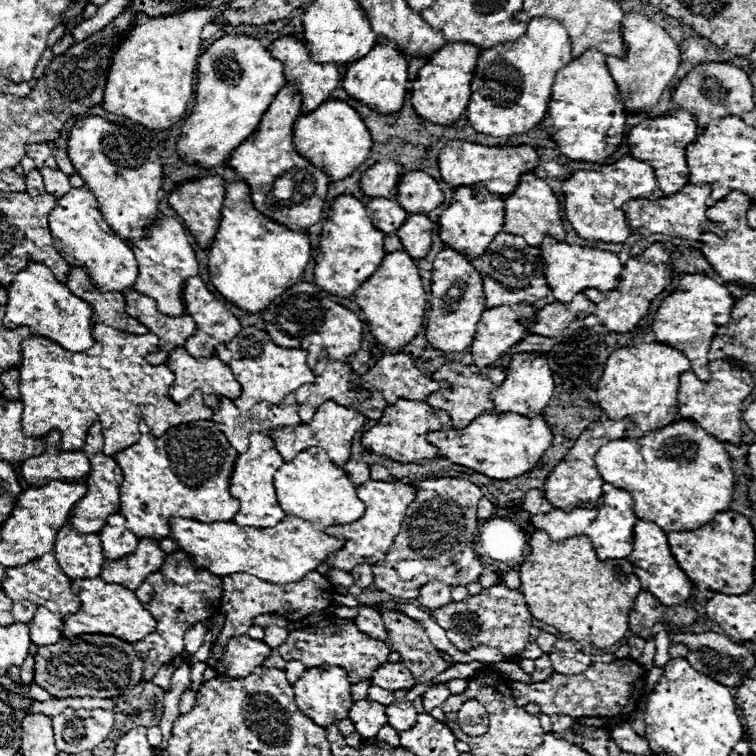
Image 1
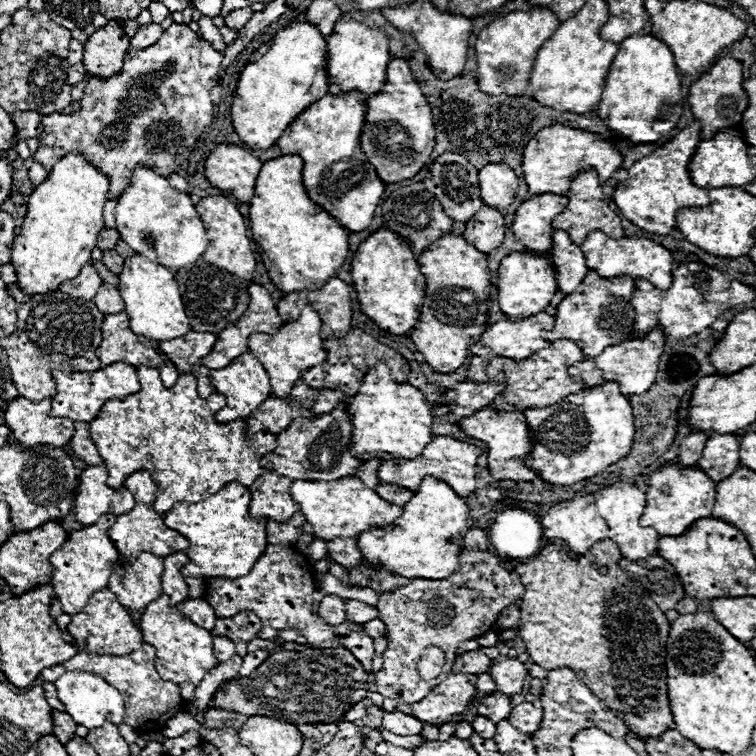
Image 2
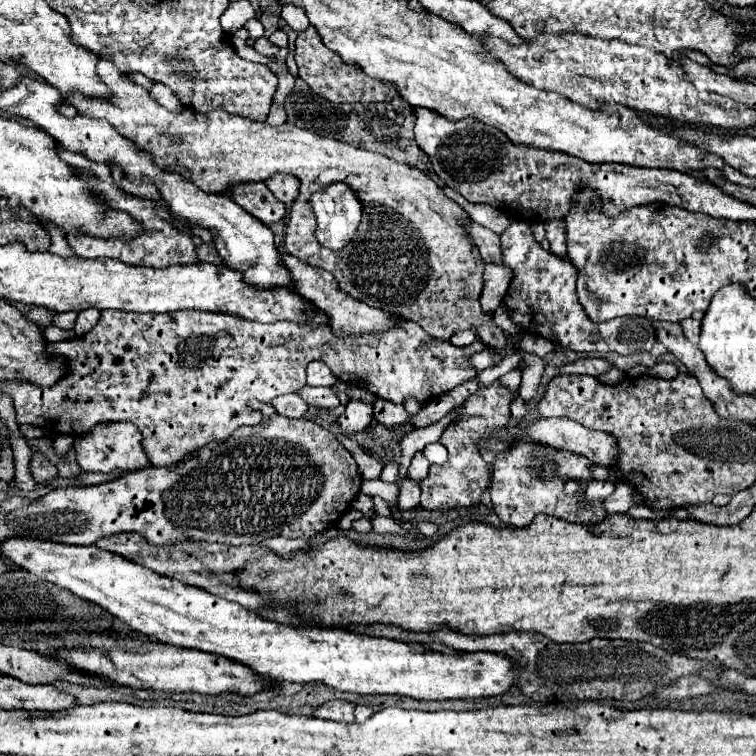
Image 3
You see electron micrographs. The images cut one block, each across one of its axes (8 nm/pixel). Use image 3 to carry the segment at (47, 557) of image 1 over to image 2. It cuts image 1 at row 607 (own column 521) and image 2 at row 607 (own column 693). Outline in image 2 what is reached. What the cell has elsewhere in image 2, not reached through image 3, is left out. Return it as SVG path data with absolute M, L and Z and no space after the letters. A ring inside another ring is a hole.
M108 588L92 594L88 604L84 606L84 612L72 616L68 632L74 636L78 648L86 652L106 652L114 656L124 656L142 646L142 636L138 626L130 618L128 610L116 600L116 596Z

